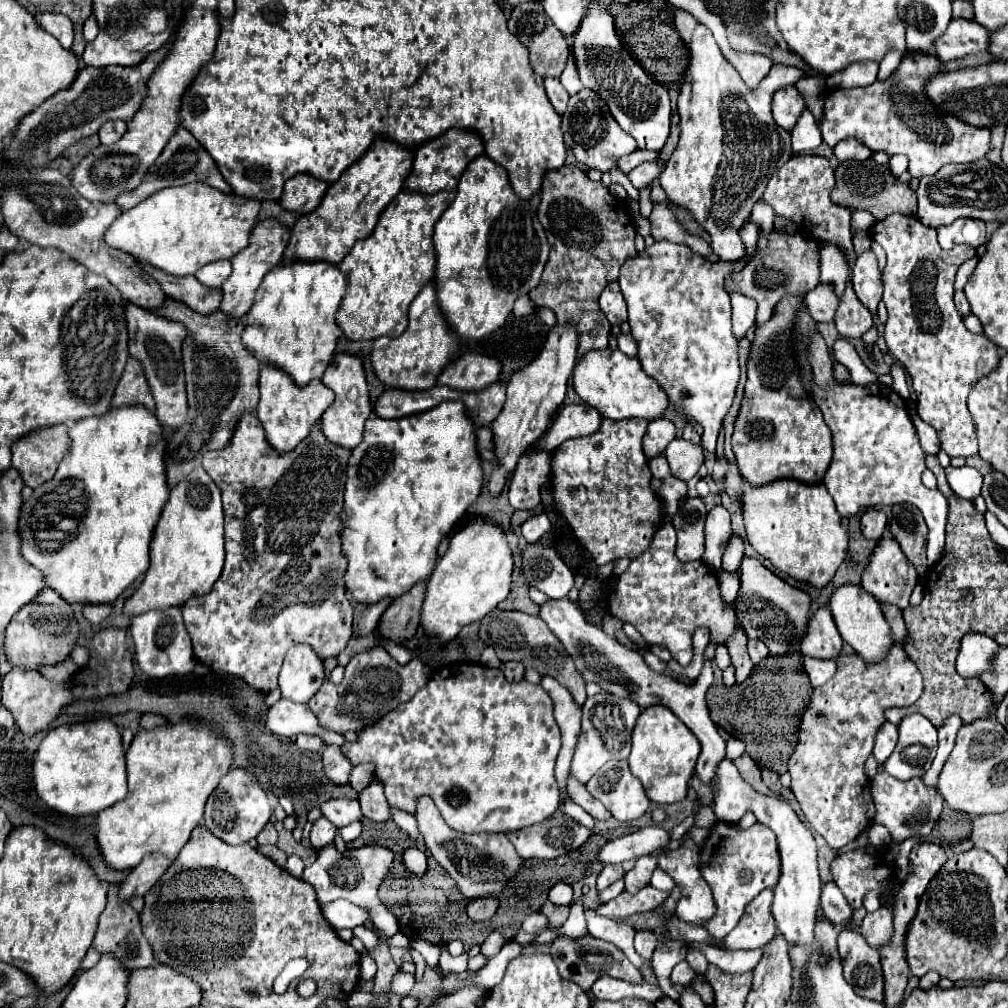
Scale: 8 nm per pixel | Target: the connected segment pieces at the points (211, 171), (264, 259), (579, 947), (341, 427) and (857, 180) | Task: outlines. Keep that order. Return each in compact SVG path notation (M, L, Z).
M178 127L174 137L170 137L168 145L164 147L162 155L158 157L158 163L154 165L154 171L150 171L150 179L146 179L146 183L142 183L142 187L138 187L138 191L134 191L134 195L120 195L116 199L116 205L120 211L128 211L132 209L136 203L140 203L142 199L150 197L152 193L164 189L164 187L172 187L172 185L186 185L186 183L206 183L214 189L220 189L224 193L230 193L230 185L224 181L224 177L220 175L214 159L206 153L206 149L196 141L196 137L186 131L184 127Z
M266 219L260 221L254 231L250 233L250 243L246 249L242 249L242 253L234 255L232 259L232 275L230 279L226 279L226 283L222 285L222 303L220 303L220 311L228 317L228 319L238 319L244 317L250 307L252 307L252 299L254 293L258 289L258 285L262 283L264 275L274 269L280 261L282 261L282 253L288 245L288 237L290 231L288 227L284 227L282 223L274 221L274 219Z
M584 935L584 945L580 941L570 939L570 937L556 937L554 945L550 947L550 955L552 955L560 975L564 979L574 981L584 991L588 991L594 985L594 981L602 975L610 975L614 979L622 979L622 981L630 981L630 983L642 981L642 973L626 959L626 955L616 945L602 941L602 939L596 939L592 935Z
M346 353L334 355L334 359L330 361L330 365L322 377L322 383L326 383L326 387L330 387L336 395L334 403L322 415L322 421L320 421L322 431L324 431L326 439L330 439L330 443L336 443L336 445L346 447L346 449L354 449L362 441L364 421L372 413L362 361L354 355L346 355Z
M874 159L866 161L850 161L850 163L840 163L836 169L836 187L830 193L830 199L846 209L864 209L870 211L878 221L892 215L914 215L916 211L916 193L908 189L906 183L900 183L896 177L890 175L888 165L878 165Z

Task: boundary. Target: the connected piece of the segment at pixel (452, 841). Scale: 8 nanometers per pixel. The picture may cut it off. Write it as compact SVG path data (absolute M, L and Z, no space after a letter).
M426 795L418 797L414 817L418 821L420 835L426 839L424 843L428 851L448 871L448 875L456 881L456 885L462 889L464 897L468 899L494 895L506 885L506 881L512 875L516 875L524 867L524 861L520 859L514 845L508 841L504 833L476 833L476 835L458 833L442 821L434 801Z

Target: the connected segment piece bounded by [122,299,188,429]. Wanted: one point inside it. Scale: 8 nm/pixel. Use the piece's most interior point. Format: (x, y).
(156, 342)

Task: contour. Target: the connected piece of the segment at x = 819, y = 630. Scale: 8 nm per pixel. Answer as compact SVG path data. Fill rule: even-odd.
M820 607L808 621L808 629L802 637L800 651L808 657L818 659L836 659L842 651L842 637L836 629L832 613L826 607Z

